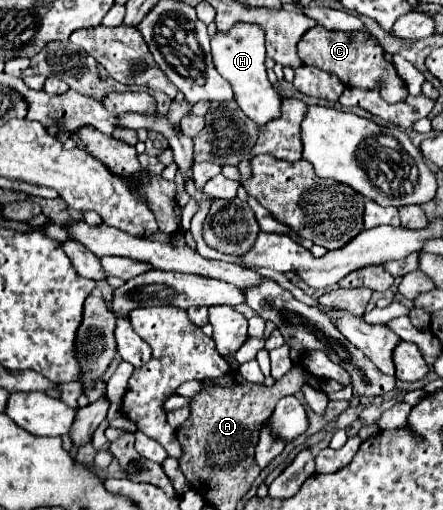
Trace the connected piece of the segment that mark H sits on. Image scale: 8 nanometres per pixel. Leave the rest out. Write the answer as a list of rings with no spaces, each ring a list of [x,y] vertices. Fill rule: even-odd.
[[[240,23],[234,25],[230,33],[216,33],[212,37],[212,55],[214,65],[222,73],[222,77],[232,85],[236,93],[238,107],[256,123],[266,125],[268,121],[274,121],[280,117],[280,93],[270,85],[266,75],[266,51],[264,51],[264,33],[258,29],[258,25]]]

